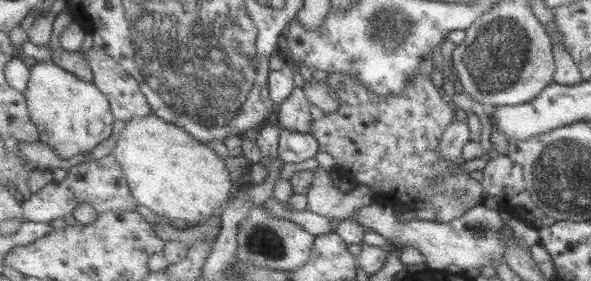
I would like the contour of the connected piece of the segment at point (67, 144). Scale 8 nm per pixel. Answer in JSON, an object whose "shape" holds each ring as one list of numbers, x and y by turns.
{"shape":[[51,61,33,66,30,88,26,93,33,121,41,132,41,141,57,150,65,159,98,148,114,134,116,115,109,97,95,84]]}

